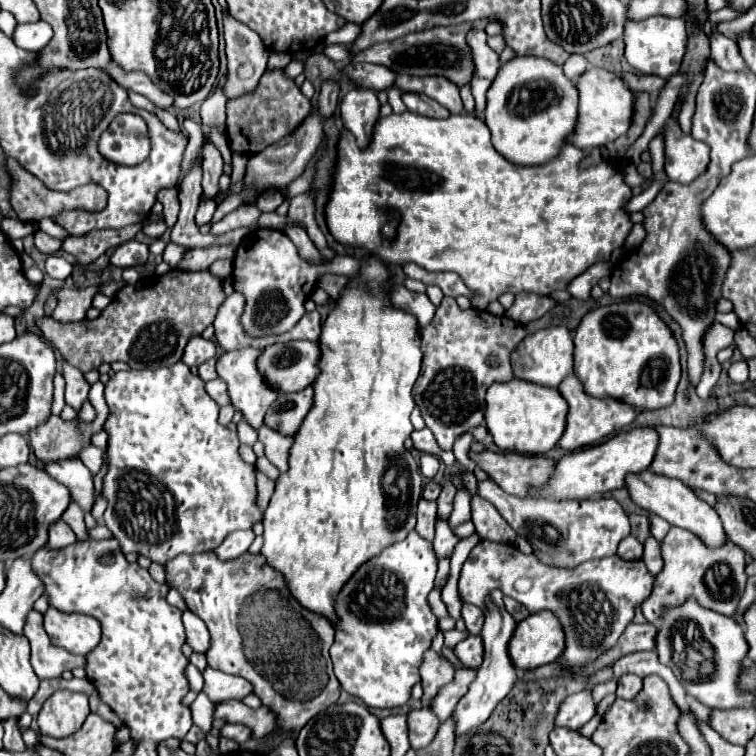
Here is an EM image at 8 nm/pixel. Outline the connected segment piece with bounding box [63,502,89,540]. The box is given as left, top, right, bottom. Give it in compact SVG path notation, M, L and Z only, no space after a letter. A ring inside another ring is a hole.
M71 502L69 510L63 514L63 520L73 526L73 532L77 537L77 540L87 540L87 528L85 528L85 520L83 520L83 510L79 506L75 506L75 502Z

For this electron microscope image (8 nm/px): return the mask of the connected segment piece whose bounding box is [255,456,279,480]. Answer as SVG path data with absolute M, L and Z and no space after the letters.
M261 456L259 460L257 460L257 464L255 464L255 468L257 470L261 470L263 474L267 474L271 480L277 480L277 476L279 476L279 470L265 458L265 456Z

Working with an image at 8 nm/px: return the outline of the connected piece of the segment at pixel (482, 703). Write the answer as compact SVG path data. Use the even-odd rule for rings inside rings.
M490 594L485 598L483 612L485 624L481 630L481 638L485 644L485 658L477 670L475 682L469 686L469 692L457 702L457 706L451 714L451 718L455 720L455 738L467 734L473 728L479 728L491 716L495 706L507 696L507 692L513 688L513 684L517 680L517 668L513 666L511 656L509 656L509 648L507 648L509 640L517 628L517 622L513 620L513 616L505 608L495 606Z

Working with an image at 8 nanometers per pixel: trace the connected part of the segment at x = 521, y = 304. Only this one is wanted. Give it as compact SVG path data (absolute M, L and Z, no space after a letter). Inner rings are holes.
M517 294L513 306L505 312L511 320L517 320L521 324L527 324L531 320L541 318L545 312L549 312L555 306L555 300L549 296L537 296L537 294Z

